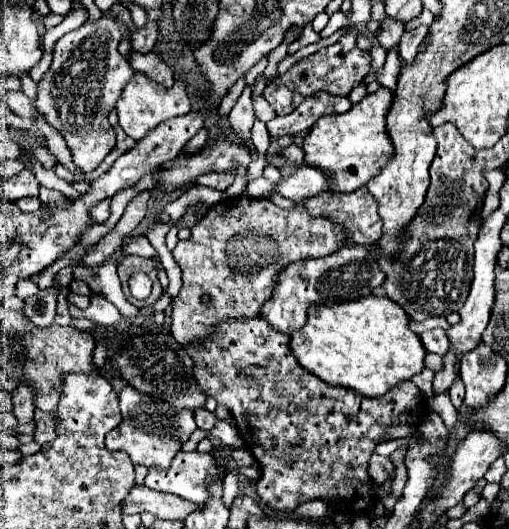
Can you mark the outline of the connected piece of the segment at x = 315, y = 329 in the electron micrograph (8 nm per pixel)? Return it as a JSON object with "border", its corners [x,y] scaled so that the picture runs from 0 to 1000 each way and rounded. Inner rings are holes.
{"border":[[[719,560],[699,571],[621,578],[597,620],[574,631],[570,658],[593,696],[652,730],[676,730],[711,749],[750,749],[774,726],[833,699],[837,662],[802,616],[806,601],[762,560]]]}

